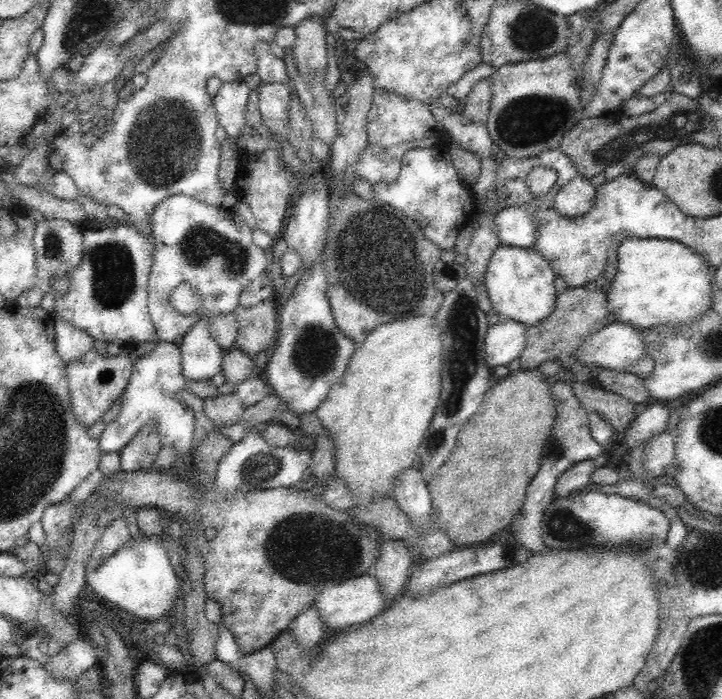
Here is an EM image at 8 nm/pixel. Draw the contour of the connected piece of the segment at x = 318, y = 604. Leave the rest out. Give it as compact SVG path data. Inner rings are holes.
M368 574L348 578L344 582L328 584L318 592L314 607L320 613L320 620L324 623L328 634L334 634L334 630L344 630L344 628L356 628L358 624L364 624L378 616L385 609L384 597L382 597L382 587L378 579Z

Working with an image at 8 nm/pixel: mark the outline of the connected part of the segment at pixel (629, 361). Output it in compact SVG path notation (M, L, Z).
M616 320L584 338L574 350L585 366L620 372L637 364L646 354L640 330Z

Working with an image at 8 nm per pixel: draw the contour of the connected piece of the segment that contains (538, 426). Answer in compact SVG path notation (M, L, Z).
M516 370L498 382L494 379L492 387L484 394L478 411L464 421L455 441L456 446L444 461L444 466L440 466L440 470L436 470L436 474L432 474L428 481L436 517L434 521L450 537L454 548L490 540L520 513L527 486L540 468L542 448L551 434L556 418L555 407L551 384L539 370Z

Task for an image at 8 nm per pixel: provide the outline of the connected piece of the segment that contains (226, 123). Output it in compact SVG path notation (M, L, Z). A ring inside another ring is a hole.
M242 80L223 82L211 101L211 107L219 122L229 136L240 137L246 123L246 106L250 88Z

